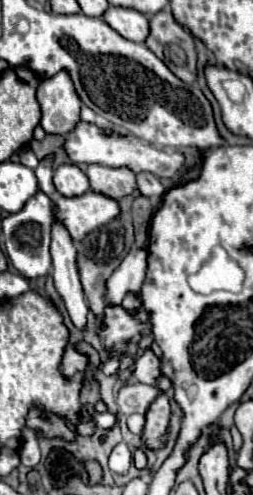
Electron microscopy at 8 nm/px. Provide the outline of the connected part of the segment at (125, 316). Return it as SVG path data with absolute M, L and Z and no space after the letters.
M107 306L105 308L105 326L103 330L99 330L99 336L103 338L103 342L107 346L113 348L113 358L107 360L109 364L109 372L115 372L119 370L119 354L125 346L127 340L139 340L141 332L143 330L149 330L151 324L147 322L147 314L145 310L141 310L139 314L129 314L127 310L123 310L121 306Z

